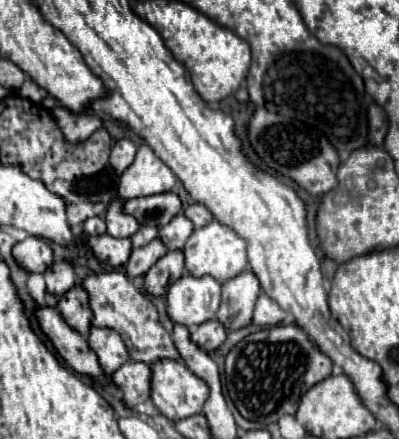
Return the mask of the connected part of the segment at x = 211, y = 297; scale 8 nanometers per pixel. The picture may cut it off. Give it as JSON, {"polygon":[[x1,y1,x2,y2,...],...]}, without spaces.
{"polygon":[[183,275,167,291,167,315,173,323,197,327,215,319,221,303,221,283,213,277]]}

